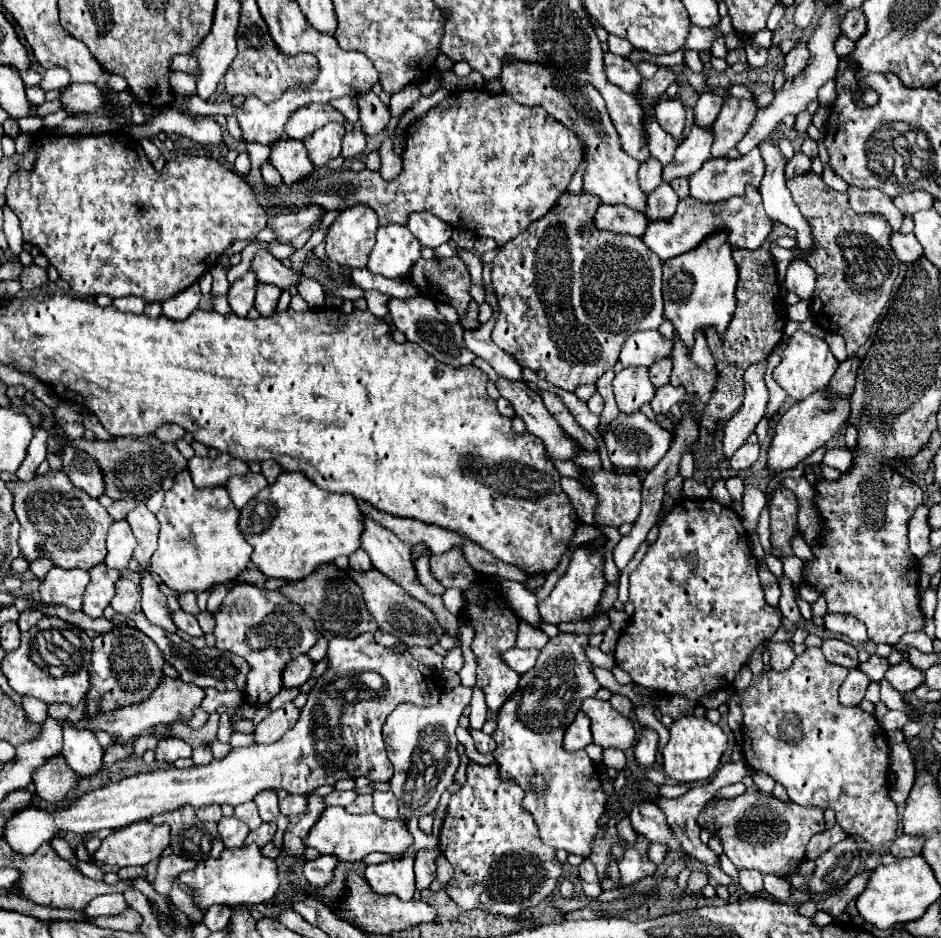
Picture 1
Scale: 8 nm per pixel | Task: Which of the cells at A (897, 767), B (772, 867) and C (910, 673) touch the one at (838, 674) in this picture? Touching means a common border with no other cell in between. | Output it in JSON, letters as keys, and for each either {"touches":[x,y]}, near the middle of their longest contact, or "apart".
{"A":{"touches":[888,758]},"B":{"touches":[806,805]},"C":"apart"}

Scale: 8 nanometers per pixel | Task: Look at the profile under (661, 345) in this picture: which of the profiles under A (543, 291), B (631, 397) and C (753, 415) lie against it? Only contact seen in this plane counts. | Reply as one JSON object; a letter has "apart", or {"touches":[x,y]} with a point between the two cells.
{"A":{"touches":[628,335]},"B":{"touches":[637,366]},"C":"apart"}

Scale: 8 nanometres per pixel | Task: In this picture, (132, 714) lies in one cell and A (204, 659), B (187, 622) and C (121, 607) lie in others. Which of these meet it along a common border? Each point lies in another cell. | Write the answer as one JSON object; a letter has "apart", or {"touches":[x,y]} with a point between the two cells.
{"A":{"touches":[192,683]},"B":"apart","C":"apart"}

